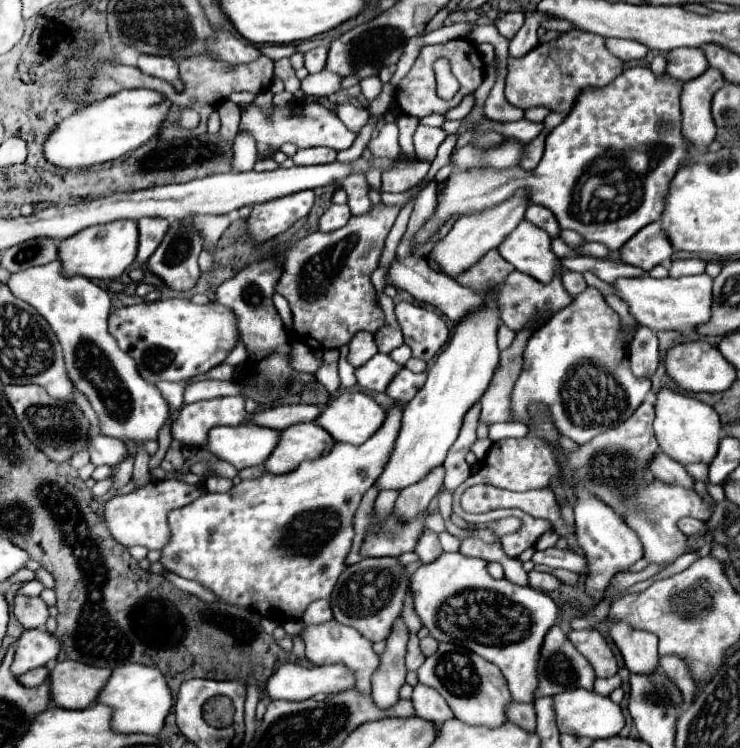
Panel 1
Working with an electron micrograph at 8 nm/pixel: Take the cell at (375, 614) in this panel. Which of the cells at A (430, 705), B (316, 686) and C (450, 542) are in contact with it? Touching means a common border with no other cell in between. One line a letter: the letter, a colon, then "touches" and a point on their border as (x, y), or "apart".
A: apart
B: apart
C: apart

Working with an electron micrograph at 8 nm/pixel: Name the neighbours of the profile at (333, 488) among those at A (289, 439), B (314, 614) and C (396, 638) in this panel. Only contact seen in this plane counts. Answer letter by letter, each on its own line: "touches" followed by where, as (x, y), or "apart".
A: touches (300, 464)
B: touches (311, 603)
C: apart

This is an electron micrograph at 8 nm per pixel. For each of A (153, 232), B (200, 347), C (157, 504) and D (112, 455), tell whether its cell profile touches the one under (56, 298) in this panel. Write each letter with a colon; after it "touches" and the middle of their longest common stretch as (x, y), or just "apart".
A: apart
B: touches (126, 352)
C: touches (144, 484)
D: touches (108, 435)

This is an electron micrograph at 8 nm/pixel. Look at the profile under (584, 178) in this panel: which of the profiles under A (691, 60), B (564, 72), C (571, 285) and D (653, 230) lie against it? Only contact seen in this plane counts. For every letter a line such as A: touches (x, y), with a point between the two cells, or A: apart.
A: touches (674, 78)
B: touches (593, 86)
C: apart
D: touches (636, 232)

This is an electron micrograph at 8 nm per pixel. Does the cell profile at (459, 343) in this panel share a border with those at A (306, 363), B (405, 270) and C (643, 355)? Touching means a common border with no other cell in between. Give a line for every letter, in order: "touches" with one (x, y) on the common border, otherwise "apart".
A: apart
B: touches (470, 312)
C: apart

